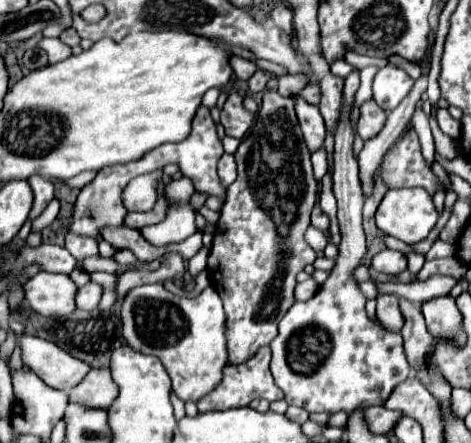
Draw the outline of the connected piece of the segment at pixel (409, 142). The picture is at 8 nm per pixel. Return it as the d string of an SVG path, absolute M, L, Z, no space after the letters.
M410 130L408 136L404 136L384 158L382 178L390 188L420 186L430 194L434 194L436 186L440 184L420 154L418 136L414 130Z

